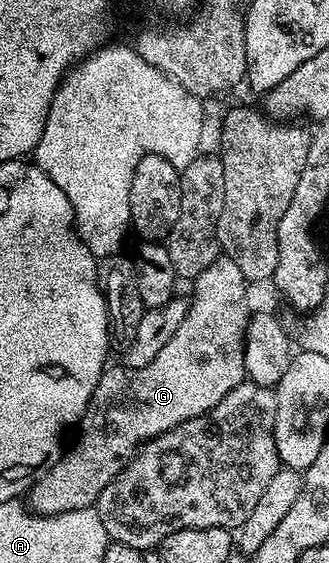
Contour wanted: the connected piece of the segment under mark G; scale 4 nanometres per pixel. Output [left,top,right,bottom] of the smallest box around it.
[26,257,250,515]

